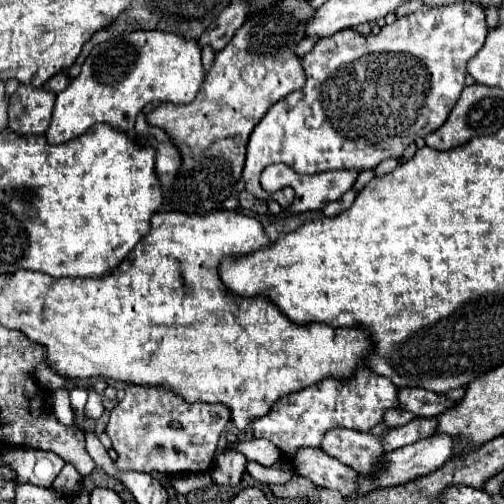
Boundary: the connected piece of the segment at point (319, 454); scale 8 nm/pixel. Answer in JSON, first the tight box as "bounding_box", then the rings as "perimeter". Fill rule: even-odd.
{"bounding_box":[292,449,358,497],"perimeter":[[[300,449],[292,461],[298,475],[308,477],[320,487],[334,489],[340,495],[348,497],[358,491],[358,473],[338,459],[326,455],[322,449]]]}

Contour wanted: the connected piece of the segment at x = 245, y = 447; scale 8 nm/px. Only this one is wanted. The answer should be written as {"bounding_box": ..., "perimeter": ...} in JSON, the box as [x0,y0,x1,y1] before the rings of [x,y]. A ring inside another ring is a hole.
{"bounding_box":[232,439,280,465],"perimeter":[[[252,439],[252,441],[238,441],[232,443],[236,451],[240,451],[248,461],[256,461],[260,465],[274,465],[280,459],[280,451],[266,439]]]}

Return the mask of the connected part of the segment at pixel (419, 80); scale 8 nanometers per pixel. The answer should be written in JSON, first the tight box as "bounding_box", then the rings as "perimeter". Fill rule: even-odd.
{"bounding_box":[244,3,488,209],"perimeter":[[[452,3],[450,7],[422,7],[402,19],[396,19],[392,25],[384,25],[380,29],[378,35],[370,33],[370,35],[360,35],[356,33],[354,29],[346,29],[346,31],[338,31],[330,37],[324,37],[324,39],[318,39],[318,43],[314,45],[314,49],[310,53],[306,53],[302,57],[302,67],[304,67],[304,75],[306,75],[306,85],[300,89],[300,91],[294,91],[290,93],[288,97],[280,99],[266,115],[264,119],[256,125],[256,129],[252,131],[250,135],[250,141],[248,141],[248,153],[246,153],[246,165],[244,165],[244,181],[246,181],[246,191],[250,191],[254,197],[258,199],[274,199],[280,203],[282,209],[288,209],[290,203],[292,203],[292,187],[284,187],[276,193],[264,193],[264,189],[260,187],[260,173],[266,165],[270,163],[276,163],[276,161],[284,161],[288,167],[292,167],[296,173],[302,173],[302,175],[314,175],[314,173],[322,173],[322,171],[332,171],[332,169],[356,169],[356,171],[364,171],[364,169],[372,169],[376,167],[380,161],[388,159],[388,157],[402,157],[402,151],[416,141],[418,135],[424,135],[426,129],[430,127],[430,133],[440,129],[452,107],[456,105],[456,101],[460,99],[460,93],[462,89],[466,87],[464,79],[466,79],[466,63],[480,51],[480,47],[484,45],[484,39],[486,39],[486,33],[488,33],[488,27],[486,27],[486,19],[484,19],[484,11],[482,7],[478,7],[476,3]]]}

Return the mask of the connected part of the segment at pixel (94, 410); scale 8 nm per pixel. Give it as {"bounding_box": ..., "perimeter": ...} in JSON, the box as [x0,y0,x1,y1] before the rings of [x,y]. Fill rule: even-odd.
{"bounding_box":[84,389,104,421],"perimeter":[[[88,389],[88,393],[90,393],[90,397],[88,397],[88,403],[86,403],[86,407],[84,407],[84,415],[86,415],[88,419],[96,421],[96,419],[102,415],[102,411],[104,411],[102,399],[100,399],[100,395],[98,395],[96,391],[92,391],[92,389]]]}

